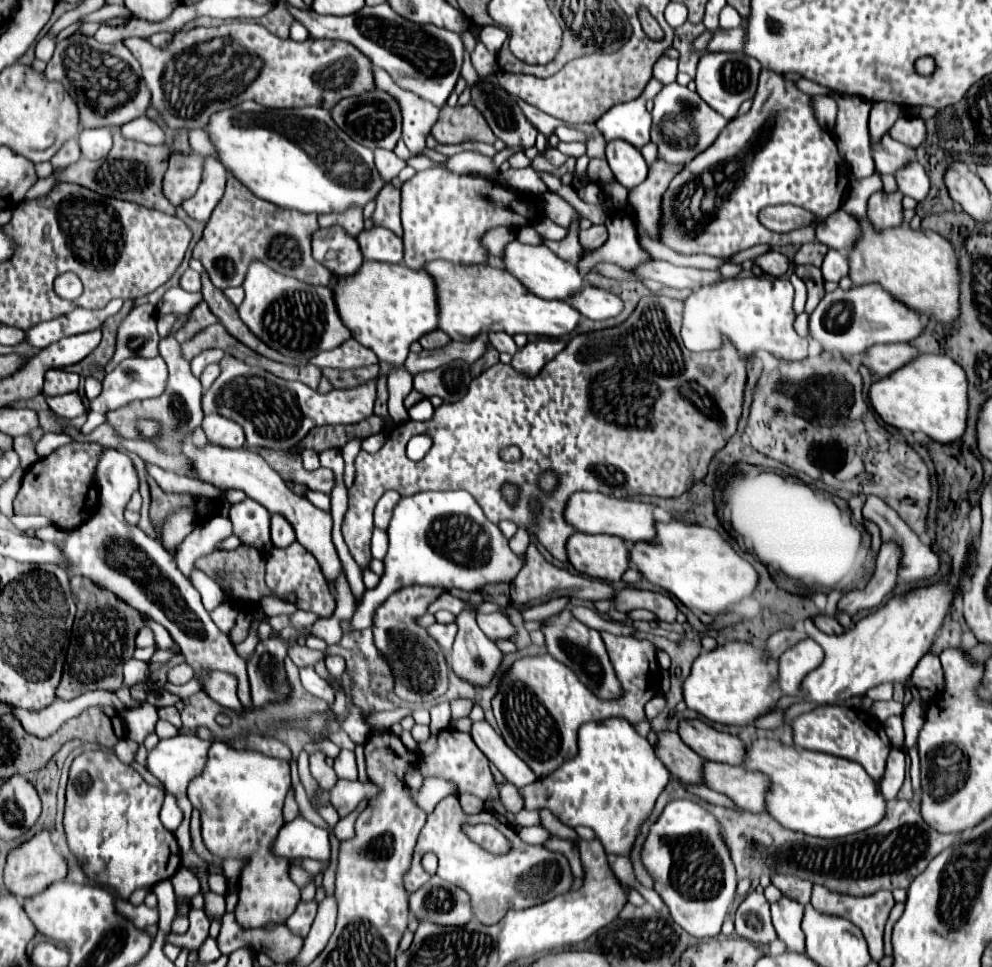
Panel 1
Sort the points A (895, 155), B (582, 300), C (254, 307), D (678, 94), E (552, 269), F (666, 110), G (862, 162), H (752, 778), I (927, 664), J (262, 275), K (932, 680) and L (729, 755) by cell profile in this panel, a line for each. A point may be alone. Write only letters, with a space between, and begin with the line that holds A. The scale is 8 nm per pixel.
A
B
C J
D F
E
G
H
I K
L

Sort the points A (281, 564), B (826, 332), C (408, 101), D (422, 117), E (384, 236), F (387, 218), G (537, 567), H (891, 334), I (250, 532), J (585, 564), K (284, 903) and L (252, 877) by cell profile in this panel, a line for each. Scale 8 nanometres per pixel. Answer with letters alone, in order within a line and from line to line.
A
B H
C D
E
F
G
I
J
K L

